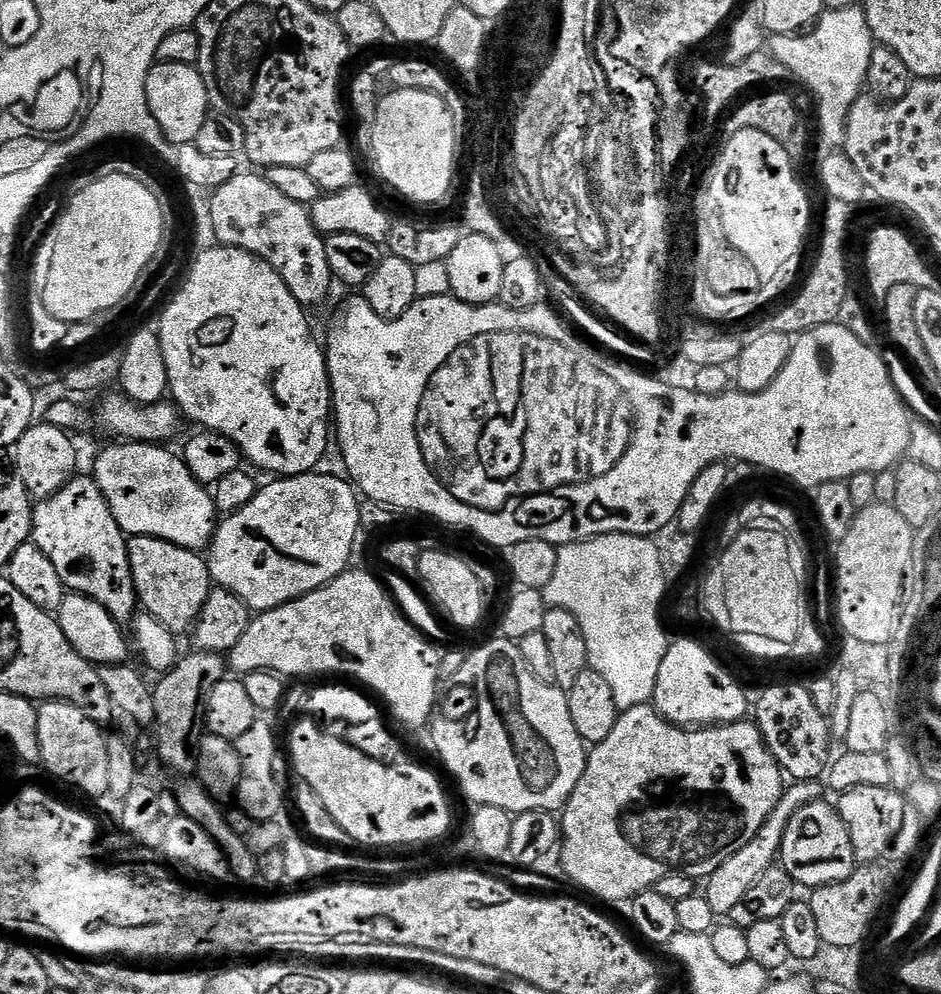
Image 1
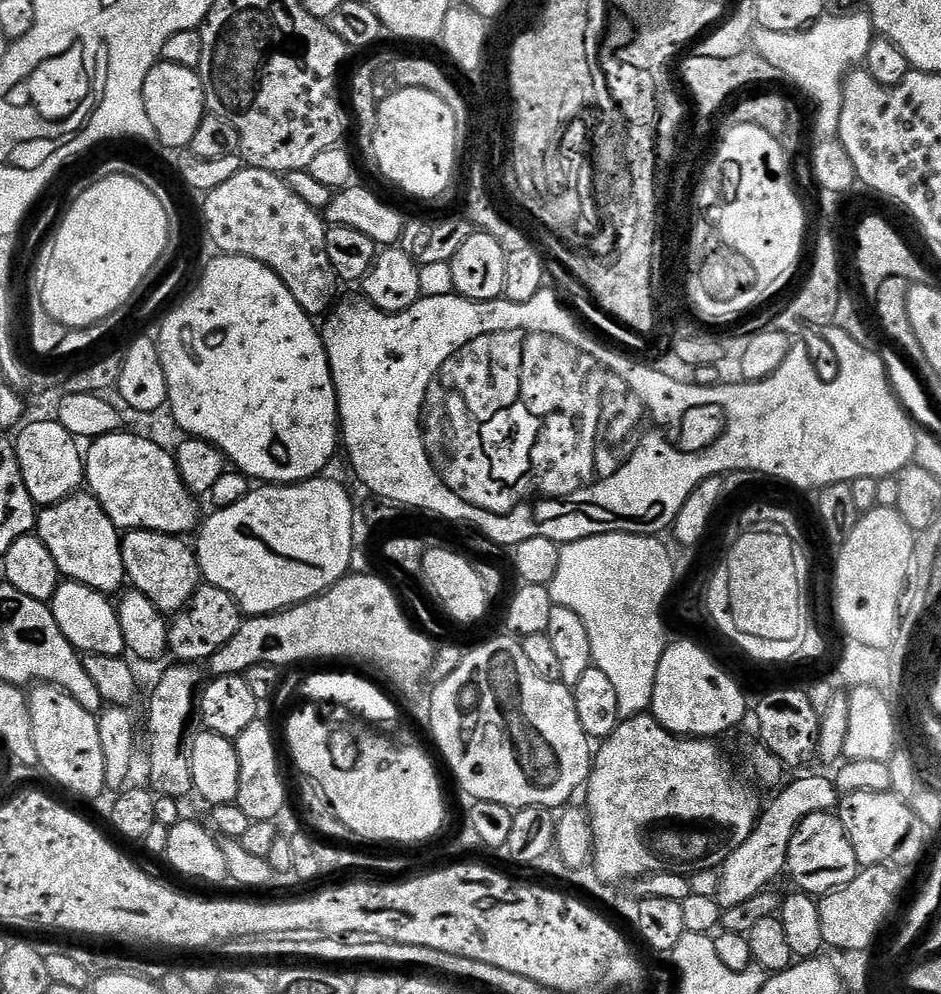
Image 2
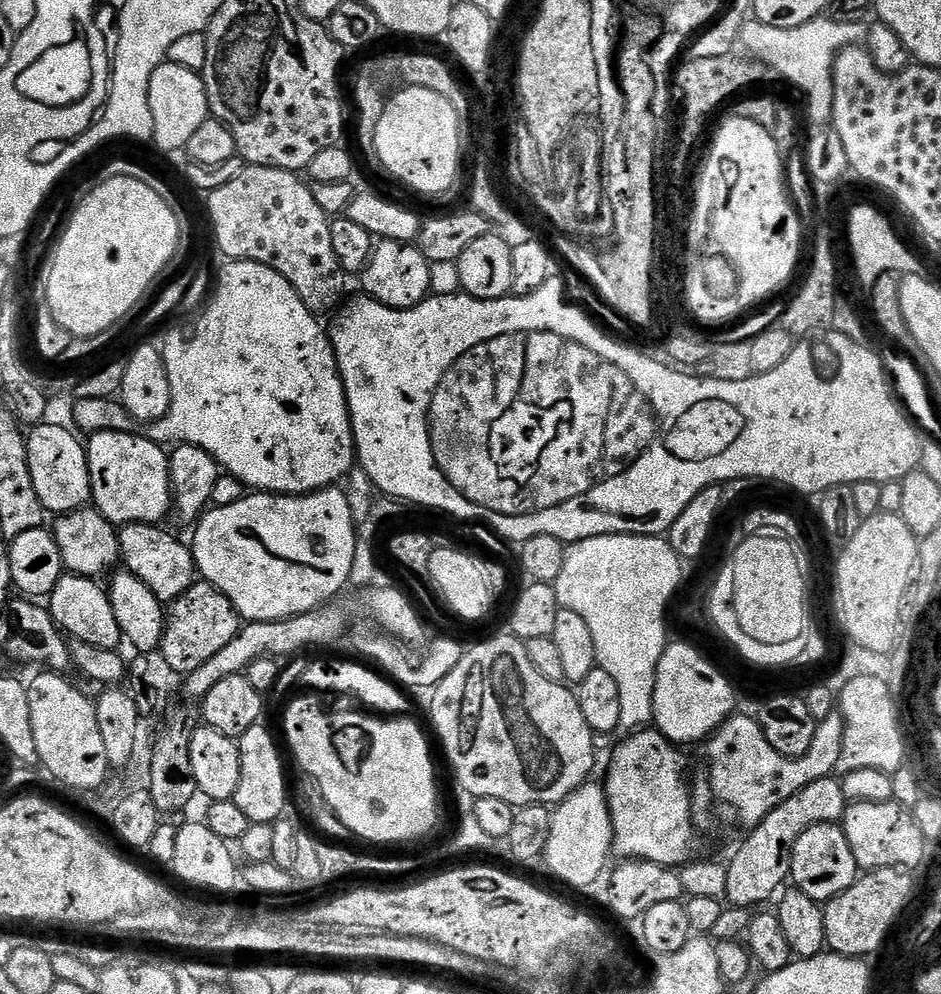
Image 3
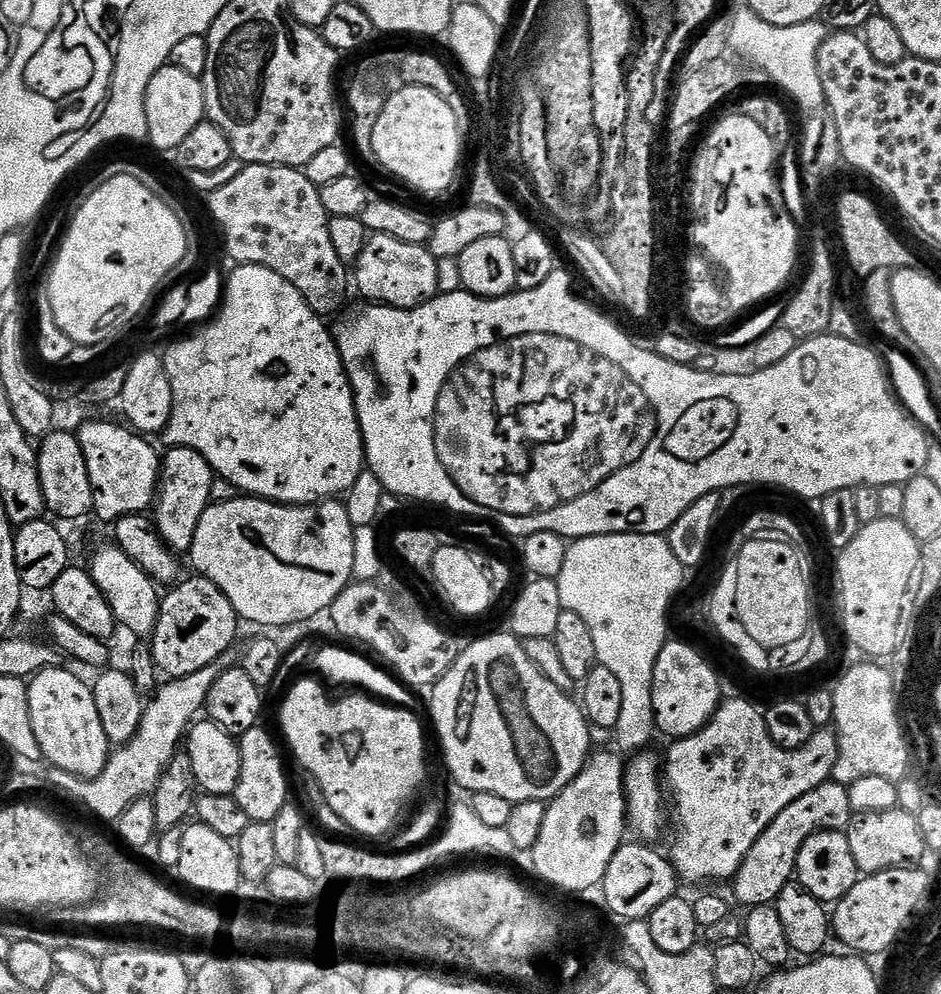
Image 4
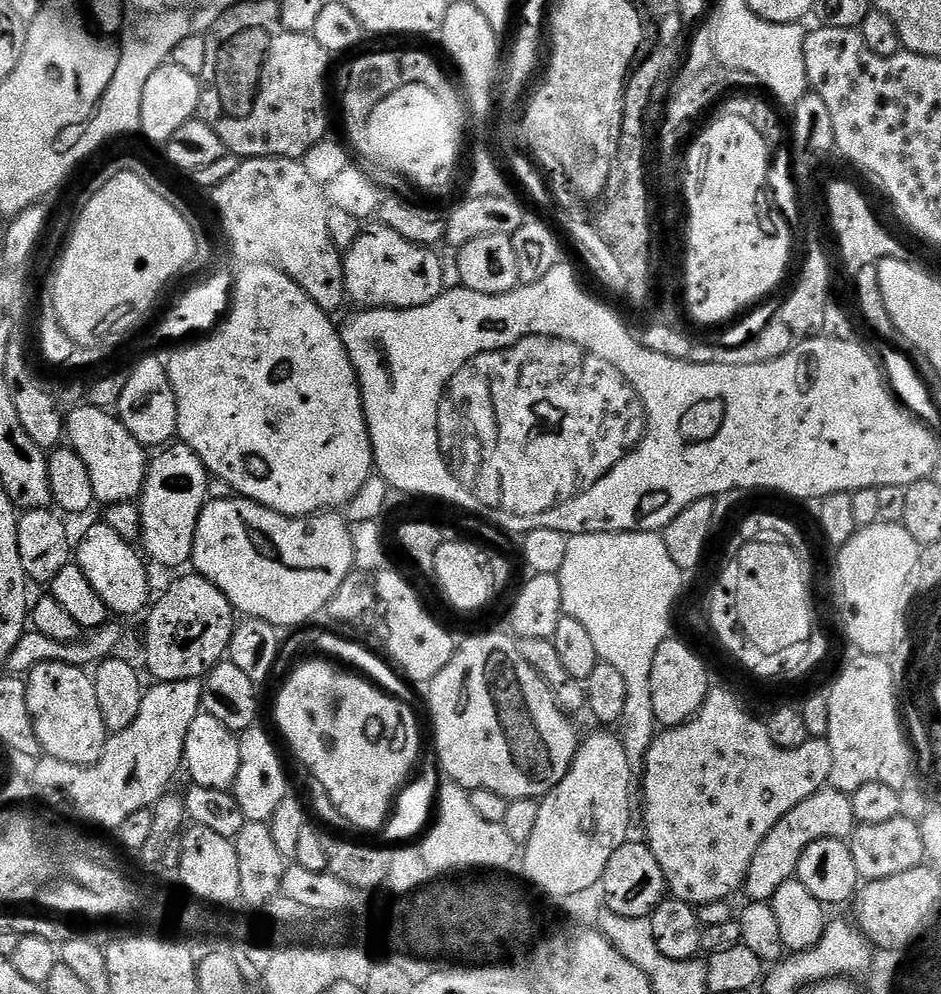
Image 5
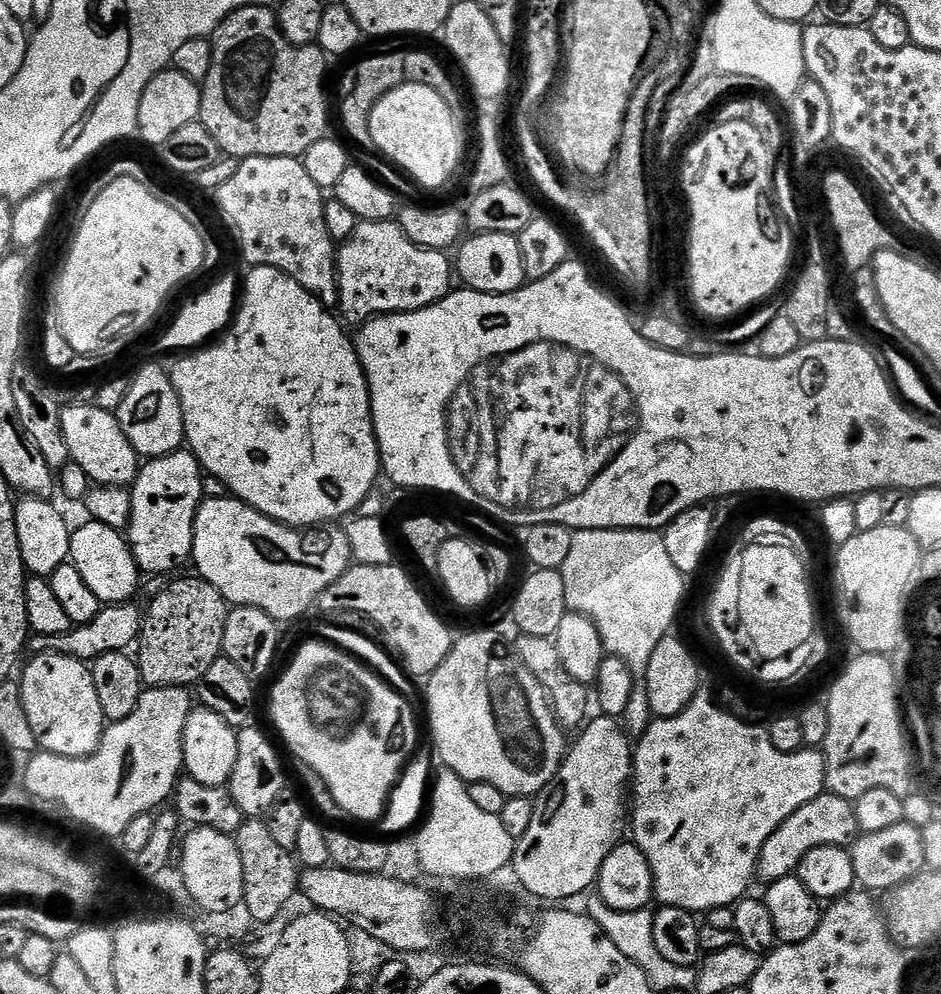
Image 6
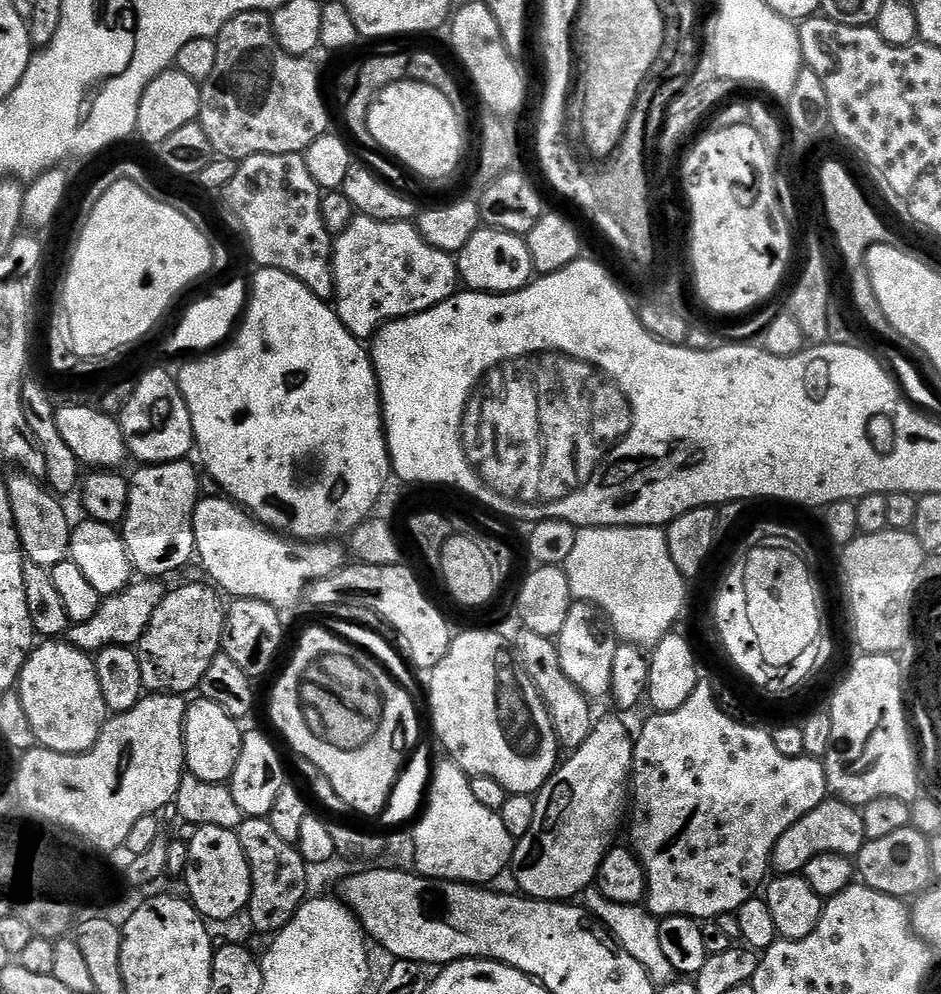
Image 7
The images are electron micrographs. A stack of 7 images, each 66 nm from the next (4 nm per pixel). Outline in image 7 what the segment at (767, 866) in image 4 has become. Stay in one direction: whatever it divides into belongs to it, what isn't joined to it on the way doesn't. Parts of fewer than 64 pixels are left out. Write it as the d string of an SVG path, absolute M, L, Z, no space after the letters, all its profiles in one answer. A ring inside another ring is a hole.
M829 798L823 800L814 810L810 810L778 842L772 850L771 867L779 875L794 876L803 873L806 862L810 858L818 858L818 854L838 854L855 858L862 850L866 840L866 826L862 826L860 808L848 804L844 800Z

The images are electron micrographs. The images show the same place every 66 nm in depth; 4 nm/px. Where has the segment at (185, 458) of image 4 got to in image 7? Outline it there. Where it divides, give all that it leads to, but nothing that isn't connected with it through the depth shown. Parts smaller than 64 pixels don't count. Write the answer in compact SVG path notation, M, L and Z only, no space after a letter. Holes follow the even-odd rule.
M187 459L169 464L137 467L128 485L128 510L122 521L122 537L133 573L144 578L165 578L171 572L193 563L196 539L192 515L201 499L198 468Z

